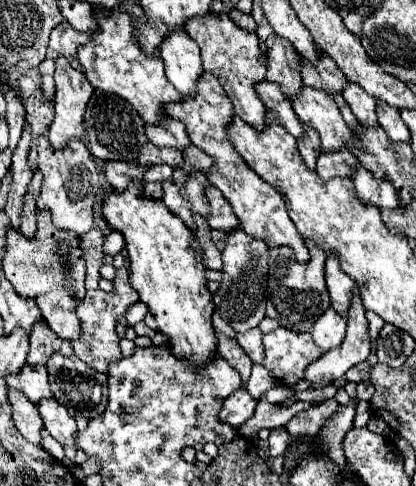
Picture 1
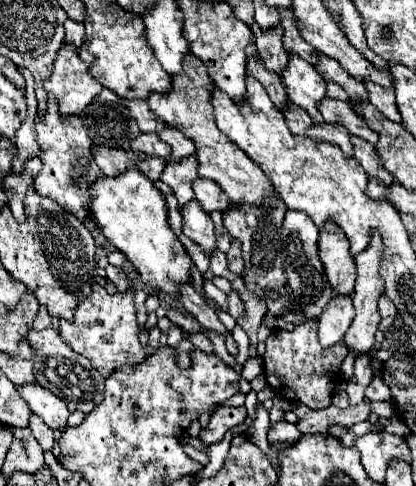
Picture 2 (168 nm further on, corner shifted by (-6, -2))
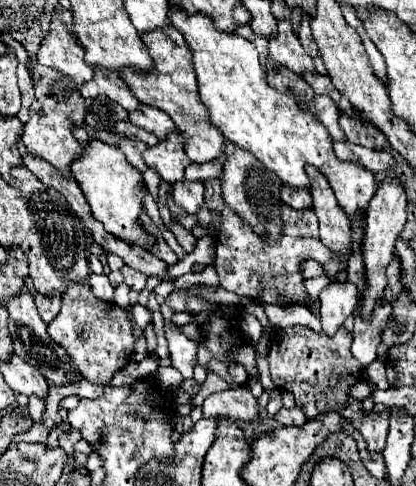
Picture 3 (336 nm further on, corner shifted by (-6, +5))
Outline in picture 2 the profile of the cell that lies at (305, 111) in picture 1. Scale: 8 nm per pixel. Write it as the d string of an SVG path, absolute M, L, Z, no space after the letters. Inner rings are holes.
M290 56L288 68L282 74L282 84L288 90L288 98L298 108L304 108L314 124L322 124L318 104L326 98L326 82L318 76L318 70L298 56Z

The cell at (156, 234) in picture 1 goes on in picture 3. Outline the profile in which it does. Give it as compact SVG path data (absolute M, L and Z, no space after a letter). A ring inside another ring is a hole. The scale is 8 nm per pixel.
M92 139L86 147L82 147L80 157L70 163L72 177L80 185L94 219L98 219L106 231L114 233L116 237L146 247L154 239L138 225L138 215L142 211L142 197L144 197L144 179L142 173L128 165L126 157L120 153L118 147L110 147L98 139Z

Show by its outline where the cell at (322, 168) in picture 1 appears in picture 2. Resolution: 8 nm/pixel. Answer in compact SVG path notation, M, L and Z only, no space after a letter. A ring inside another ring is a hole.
M316 124L306 130L306 136L312 140L322 140L338 146L346 158L352 158L352 142L350 142L350 132L338 124Z

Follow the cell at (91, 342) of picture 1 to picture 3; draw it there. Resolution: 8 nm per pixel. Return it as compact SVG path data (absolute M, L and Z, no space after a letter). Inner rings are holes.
M82 283L70 285L70 289L66 289L62 295L62 309L48 323L48 335L54 343L66 349L74 371L94 385L106 385L116 371L126 367L132 361L132 351L136 345L132 323L126 317L126 311L112 303L98 301L90 287Z

